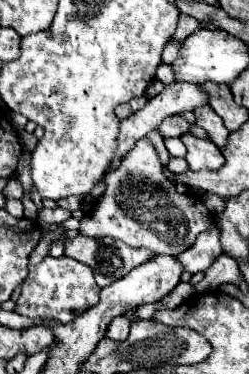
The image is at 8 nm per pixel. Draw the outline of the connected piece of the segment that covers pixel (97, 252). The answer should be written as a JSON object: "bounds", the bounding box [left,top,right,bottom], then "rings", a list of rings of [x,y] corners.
{"bounds":[65,235,151,287],"rings":[[[85,235],[65,239],[65,255],[89,265],[95,271],[95,281],[99,287],[107,287],[123,279],[129,271],[151,259],[147,249],[133,249],[111,237],[97,241]]]}

